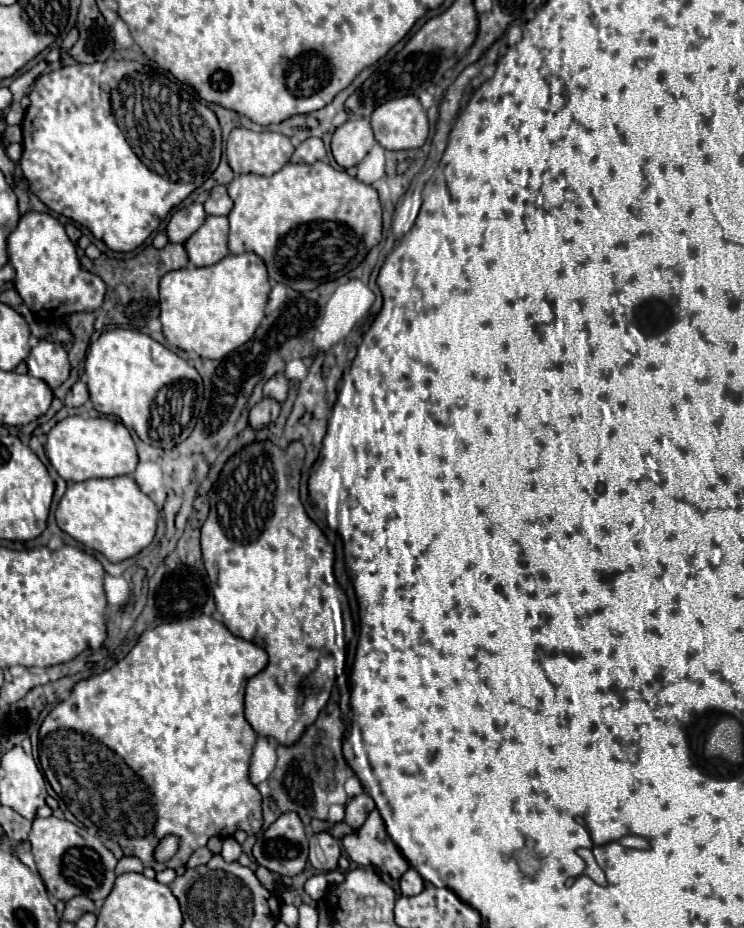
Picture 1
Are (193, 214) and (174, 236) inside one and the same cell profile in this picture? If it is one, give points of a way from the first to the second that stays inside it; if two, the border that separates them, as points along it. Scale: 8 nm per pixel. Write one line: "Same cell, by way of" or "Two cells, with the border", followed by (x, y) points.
Same cell, by way of (183, 234)

